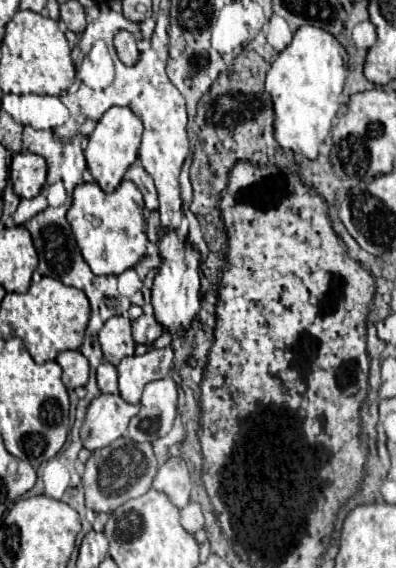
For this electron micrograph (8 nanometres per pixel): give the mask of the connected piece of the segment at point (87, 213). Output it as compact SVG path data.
M123 180L111 194L105 194L97 184L79 184L73 192L73 204L67 220L75 232L75 240L85 262L97 276L117 276L127 268L133 268L145 256L145 204L139 188L129 180Z

